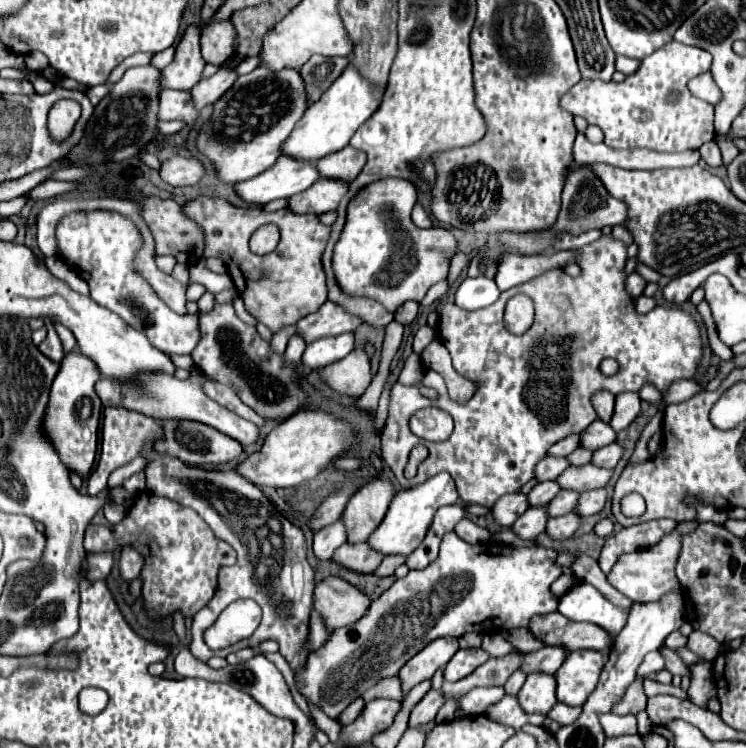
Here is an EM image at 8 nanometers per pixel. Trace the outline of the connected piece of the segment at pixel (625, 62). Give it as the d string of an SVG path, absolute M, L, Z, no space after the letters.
M624 55L616 57L616 69L622 71L624 75L632 75L638 69L638 65L640 65L638 59L630 59L630 57L624 57Z

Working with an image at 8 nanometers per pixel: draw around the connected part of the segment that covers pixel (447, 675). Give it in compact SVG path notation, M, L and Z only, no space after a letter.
M482 647L458 649L458 653L448 661L448 665L444 669L444 679L446 681L460 681L488 659L490 659L490 655Z

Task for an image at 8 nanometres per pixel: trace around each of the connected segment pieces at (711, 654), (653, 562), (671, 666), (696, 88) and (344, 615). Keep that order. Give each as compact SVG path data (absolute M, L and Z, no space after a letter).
M692 631L692 635L688 637L686 647L688 647L694 655L698 655L698 657L702 657L702 659L706 659L706 661L716 659L718 653L724 649L724 645L718 643L714 637L708 637L706 633L700 633L700 631Z
M686 521L680 523L674 533L670 533L668 537L664 537L660 543L646 547L646 549L638 549L634 553L626 553L620 557L620 561L616 561L616 565L612 567L612 573L608 573L608 581L620 591L624 593L630 601L638 601L638 603L650 603L650 601L658 601L662 595L670 593L672 589L678 589L680 583L676 579L674 567L676 567L676 557L680 553L680 537L684 533L690 533L696 527L694 521Z
M662 645L662 647L660 647L660 653L662 653L664 661L666 661L666 669L668 669L672 675L690 675L686 663L680 661L680 657L678 657L672 649L668 649L666 645Z
M710 71L694 77L694 79L688 83L688 89L690 89L692 95L696 95L696 97L700 97L700 99L708 99L708 103L716 103L716 101L720 99L720 89L716 87Z
M338 577L324 579L314 591L314 609L330 631L356 623L366 613L368 605L370 599L362 591Z

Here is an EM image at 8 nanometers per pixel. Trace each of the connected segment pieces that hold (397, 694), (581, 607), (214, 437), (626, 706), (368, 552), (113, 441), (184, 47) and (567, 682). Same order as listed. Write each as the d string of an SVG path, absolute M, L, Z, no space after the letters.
M398 677L384 679L384 681L380 681L380 685L374 685L372 689L368 689L368 693L364 693L364 701L372 701L372 699L378 699L378 697L402 701L404 693L400 689L400 679Z
M580 581L564 597L560 597L558 611L570 621L586 621L602 627L616 637L625 626L628 611L612 605L596 587Z
M166 419L162 423L162 431L164 431L164 437L158 439L158 445L154 445L154 449L158 453L174 455L192 467L216 467L220 463L242 457L242 445L238 441L234 441L232 437L228 437L228 435L224 435L224 433L204 425L204 423L198 423L198 421Z
M636 677L628 685L624 697L612 707L612 713L616 713L616 715L638 715L640 711L646 709L646 699L648 697L642 689L642 677Z
M344 543L342 547L338 547L334 551L332 561L346 569L356 571L356 573L372 573L380 565L382 555L376 553L374 549L370 549L368 543L360 543L360 545Z
M106 407L104 409L104 419L102 419L102 453L100 453L100 463L94 469L94 473L88 477L88 493L90 495L92 493L100 493L100 489L106 487L108 475L114 469L130 463L140 453L140 449L144 447L146 441L156 441L158 437L162 437L160 421L156 421L152 417L146 417L142 413L128 411L124 407Z
M190 25L176 47L174 61L160 71L160 85L166 89L190 91L192 85L200 81L204 65L206 61L200 55L200 29Z
M572 651L566 655L562 667L554 673L556 697L566 705L584 705L604 667L600 651Z

